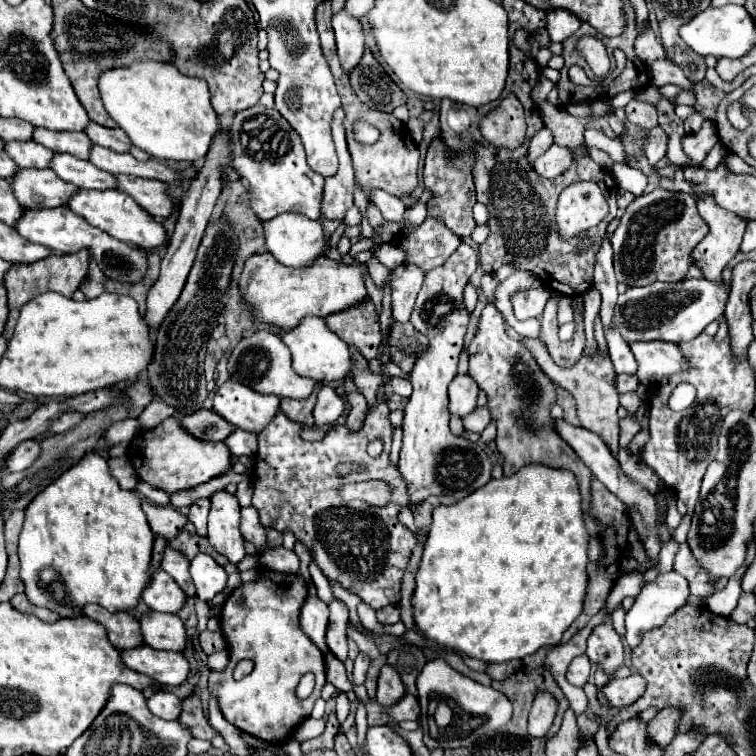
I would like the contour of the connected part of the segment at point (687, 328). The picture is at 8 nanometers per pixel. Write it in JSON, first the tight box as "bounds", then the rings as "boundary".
{"bounds":[612,278,728,344],"boundary":[[[684,278],[676,284],[654,282],[644,288],[628,288],[618,296],[618,308],[614,308],[612,328],[618,328],[622,338],[628,344],[634,342],[686,342],[696,338],[710,322],[724,314],[724,306],[728,300],[726,284],[716,284],[706,278]]]}

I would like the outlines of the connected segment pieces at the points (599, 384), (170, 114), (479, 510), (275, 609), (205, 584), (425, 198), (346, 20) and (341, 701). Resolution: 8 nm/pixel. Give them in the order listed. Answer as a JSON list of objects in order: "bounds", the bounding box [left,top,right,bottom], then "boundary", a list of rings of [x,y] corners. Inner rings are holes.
[{"bounds":[520,338,620,456],"boundary":[[[524,338],[520,340],[522,344],[526,344],[526,348],[531,352],[536,364],[542,368],[542,372],[546,372],[546,376],[552,380],[552,382],[558,382],[562,388],[566,388],[574,398],[576,398],[576,406],[578,406],[578,420],[580,420],[580,426],[586,428],[586,430],[592,430],[596,432],[604,442],[606,446],[610,448],[610,452],[616,456],[620,446],[618,446],[618,392],[616,392],[616,386],[614,386],[614,378],[616,378],[616,372],[610,364],[610,358],[608,356],[602,356],[600,352],[596,352],[594,356],[586,356],[582,354],[582,358],[578,360],[576,366],[572,368],[560,368],[556,364],[552,364],[552,358],[548,354],[545,345],[538,339]]]},{"bounds":[98,60,218,162],"boundary":[[[146,60],[106,70],[98,78],[98,88],[106,112],[130,136],[134,146],[154,158],[198,162],[206,156],[210,140],[218,132],[206,82],[182,76],[168,62]]]},{"bounds":[412,464,588,662],"boundary":[[[530,464],[526,468],[520,468],[518,474],[514,476],[502,476],[500,480],[490,480],[470,496],[462,498],[460,502],[452,506],[438,506],[434,510],[434,520],[428,530],[428,538],[424,544],[424,554],[420,568],[416,572],[416,588],[412,594],[412,608],[414,608],[414,622],[416,628],[430,640],[434,640],[438,646],[448,648],[458,652],[460,656],[476,658],[482,662],[508,662],[516,658],[524,658],[528,654],[534,654],[542,646],[554,646],[560,642],[564,630],[578,618],[582,612],[582,600],[586,594],[586,584],[588,584],[588,574],[586,574],[586,564],[588,564],[588,554],[586,554],[586,544],[588,544],[588,530],[584,528],[582,520],[582,506],[580,506],[580,490],[574,474],[570,470],[554,470],[548,466],[540,464]]]},{"bounds":[210,566,326,744],"boundary":[[[264,566],[256,568],[258,574],[252,582],[242,582],[236,590],[232,590],[232,594],[226,598],[226,602],[222,604],[222,614],[220,614],[220,626],[222,626],[222,634],[226,638],[226,646],[228,646],[228,654],[230,654],[230,664],[224,672],[212,672],[210,674],[210,694],[218,696],[220,702],[220,710],[224,714],[224,718],[234,724],[236,728],[240,728],[246,734],[252,734],[264,742],[270,744],[284,744],[288,740],[288,736],[292,734],[292,730],[310,716],[312,706],[316,702],[316,698],[320,698],[320,690],[326,682],[326,662],[322,652],[318,650],[318,646],[302,632],[298,618],[300,618],[300,608],[304,604],[304,600],[308,598],[308,586],[304,582],[302,576],[298,574],[282,574],[282,572],[274,572],[268,570]],[[244,600],[246,608],[240,608],[238,602]],[[240,660],[252,660],[254,668],[248,676],[244,676],[242,680],[234,680],[232,672],[236,668],[236,664]],[[312,672],[316,676],[316,686],[310,698],[306,700],[298,700],[294,690],[300,682],[300,678],[304,674]]]},{"bounds":[190,554,228,602],"boundary":[[[208,554],[194,556],[194,560],[190,562],[190,576],[194,580],[198,598],[204,602],[212,600],[218,592],[222,592],[228,578],[224,568]]]},{"bounds":[405,188,433,225],"boundary":[[[425,188],[419,199],[419,203],[413,208],[407,209],[405,212],[406,222],[410,222],[415,225],[421,224],[427,216],[426,202],[428,202],[432,197],[433,194]]]},{"bounds":[332,10,364,72],"boundary":[[[344,10],[332,16],[332,26],[336,34],[336,46],[338,46],[338,58],[344,72],[352,72],[352,68],[358,66],[364,54],[364,34],[362,26],[356,18],[348,16]]]},{"bounds":[336,692,350,724],"boundary":[[[338,692],[336,696],[336,714],[338,714],[338,720],[340,724],[346,720],[346,716],[350,714],[350,700],[346,696],[346,692]]]}]

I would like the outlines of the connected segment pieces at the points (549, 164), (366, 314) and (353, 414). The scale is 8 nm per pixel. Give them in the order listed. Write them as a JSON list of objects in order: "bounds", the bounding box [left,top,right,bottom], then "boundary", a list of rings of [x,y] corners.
[{"bounds":[534,144,572,178],"boundary":[[[552,144],[536,162],[534,170],[542,178],[556,178],[562,172],[566,172],[572,164],[571,150],[566,147]]]},{"bounds":[326,298,382,360],"boundary":[[[370,298],[362,300],[362,304],[354,304],[354,308],[346,308],[346,312],[326,316],[326,326],[346,344],[354,344],[366,356],[366,360],[378,356],[382,334],[378,314]]]},{"bounds":[342,378,368,432],"boundary":[[[352,378],[342,380],[342,386],[346,390],[346,400],[352,406],[350,414],[346,418],[346,428],[350,428],[350,432],[358,432],[362,428],[362,422],[364,422],[364,416],[366,416],[366,410],[368,410],[366,398],[362,396],[362,392],[356,390],[356,384],[352,382]]]}]

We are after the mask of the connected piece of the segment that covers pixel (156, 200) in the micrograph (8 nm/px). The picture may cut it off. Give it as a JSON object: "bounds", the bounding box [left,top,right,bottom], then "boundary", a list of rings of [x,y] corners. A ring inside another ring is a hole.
{"bounds":[116,174,172,220],"boundary":[[[116,174],[118,190],[126,192],[138,206],[150,212],[158,220],[166,220],[172,216],[172,200],[166,196],[166,184],[160,180],[148,180],[138,176]]]}

